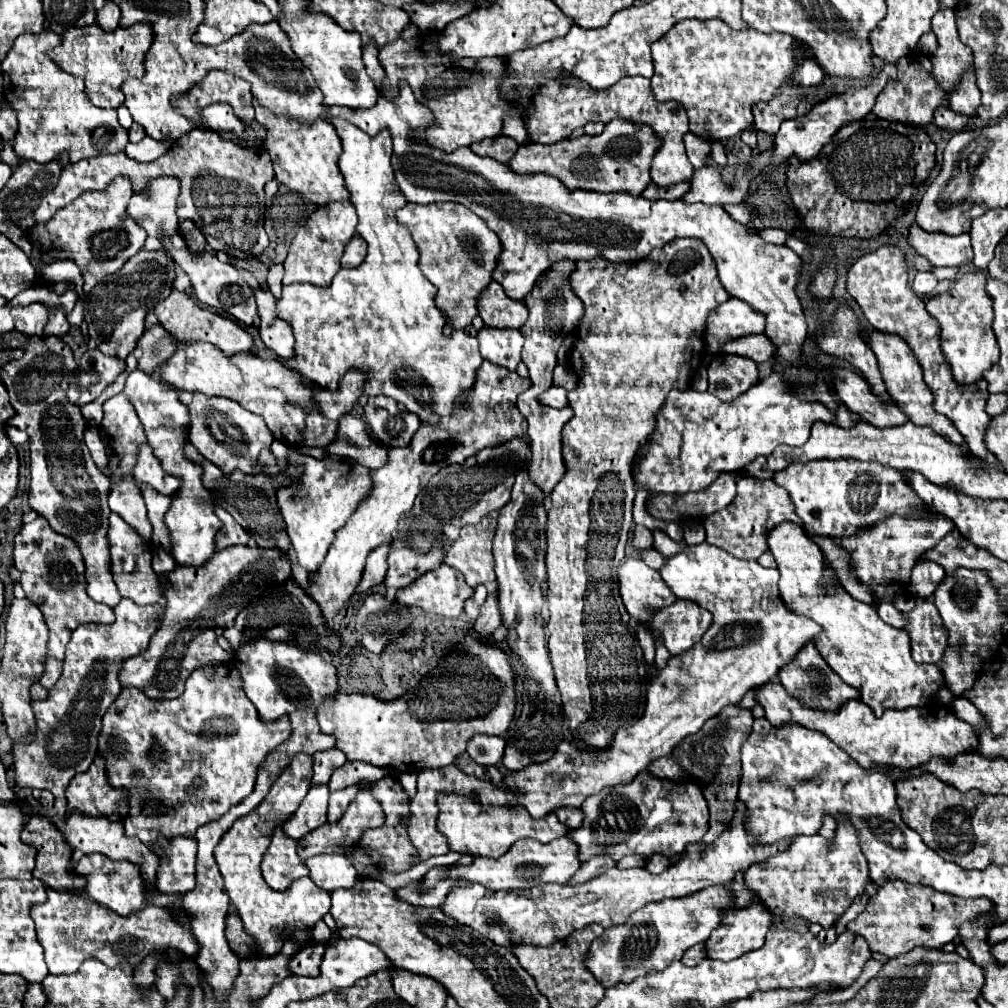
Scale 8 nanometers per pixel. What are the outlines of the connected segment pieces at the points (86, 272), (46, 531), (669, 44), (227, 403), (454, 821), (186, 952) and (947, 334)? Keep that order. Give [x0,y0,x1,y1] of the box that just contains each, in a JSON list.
[[29,176,147,292],[13,516,115,690],[651,18,825,140],[175,388,275,474],[437,792,567,858],[31,890,201,974],[927,272,999,384]]

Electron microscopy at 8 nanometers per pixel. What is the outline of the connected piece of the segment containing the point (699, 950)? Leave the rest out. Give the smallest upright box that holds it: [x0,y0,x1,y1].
[681,944,707,966]

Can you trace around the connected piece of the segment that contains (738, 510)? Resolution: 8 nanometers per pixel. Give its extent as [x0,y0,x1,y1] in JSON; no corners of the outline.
[703,474,799,560]

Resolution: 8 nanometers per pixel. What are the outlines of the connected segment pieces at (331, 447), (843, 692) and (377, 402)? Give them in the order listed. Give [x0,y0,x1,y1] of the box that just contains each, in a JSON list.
[[325,414,387,468],[779,642,859,712],[363,396,419,448]]

